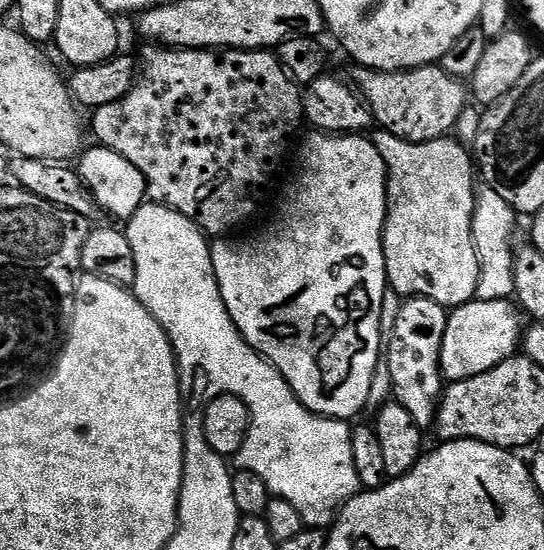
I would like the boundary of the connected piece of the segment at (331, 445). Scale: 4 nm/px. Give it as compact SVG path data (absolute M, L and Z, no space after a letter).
M282 391L242 397L251 415L251 428L237 457L238 467L257 474L274 499L289 502L308 529L330 529L340 508L361 488L354 462L352 425L316 416L291 391Z

